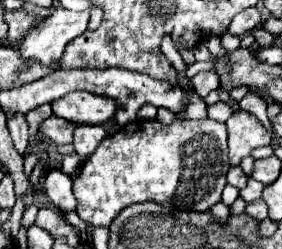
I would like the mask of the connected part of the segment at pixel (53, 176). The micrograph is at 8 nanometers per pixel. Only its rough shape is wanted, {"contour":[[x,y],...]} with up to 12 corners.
{"contour":[[52,169],[44,191],[64,213],[76,211],[72,177]]}

